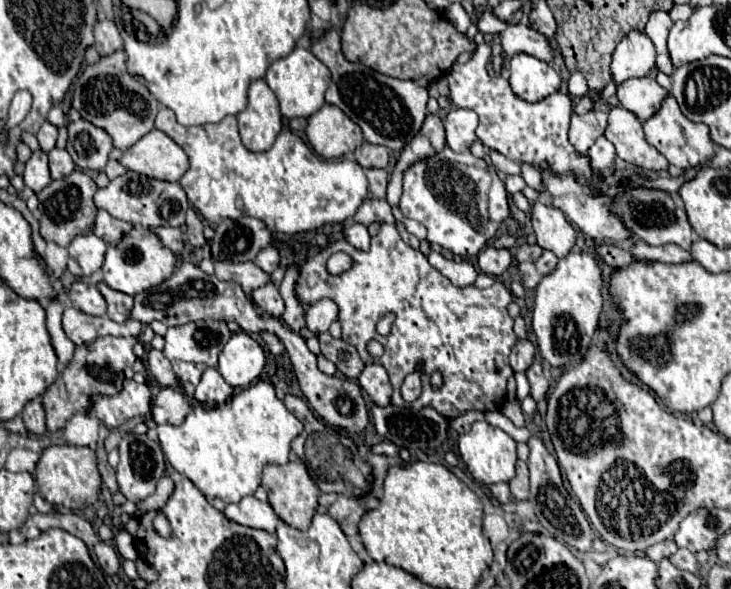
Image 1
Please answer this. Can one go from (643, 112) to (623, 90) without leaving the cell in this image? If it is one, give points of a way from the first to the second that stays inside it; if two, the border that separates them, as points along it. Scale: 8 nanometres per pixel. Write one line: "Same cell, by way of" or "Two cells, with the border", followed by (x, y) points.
Same cell, by way of (636, 100)

